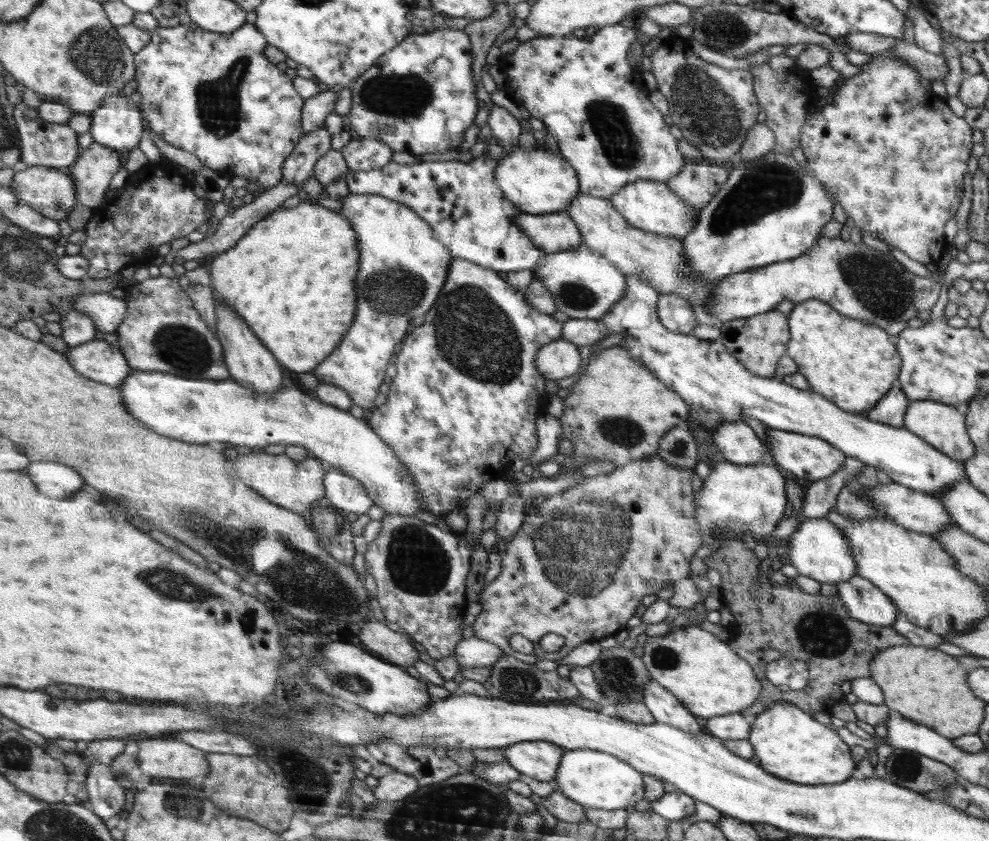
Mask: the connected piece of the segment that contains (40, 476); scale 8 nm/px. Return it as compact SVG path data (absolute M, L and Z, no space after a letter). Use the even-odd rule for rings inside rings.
M34 461L25 471L32 476L44 494L56 496L56 498L72 496L87 484L77 470L58 462Z

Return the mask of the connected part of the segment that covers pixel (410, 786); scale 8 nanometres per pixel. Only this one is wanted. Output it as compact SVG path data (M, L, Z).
M394 771L379 778L373 795L380 801L396 802L416 792L418 787L418 781L413 776Z

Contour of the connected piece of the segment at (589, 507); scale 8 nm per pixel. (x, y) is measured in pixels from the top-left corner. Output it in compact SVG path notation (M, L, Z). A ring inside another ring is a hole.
M660 456L648 457L640 461L633 461L621 468L616 468L614 472L606 476L597 476L584 479L582 483L575 484L568 490L560 491L544 499L538 500L538 505L534 506L530 512L525 513L525 519L522 527L517 534L506 543L506 554L501 558L501 572L480 594L482 611L476 617L472 630L474 637L482 640L494 642L496 646L502 648L505 655L513 656L522 662L535 664L536 661L551 660L558 661L564 658L570 650L580 646L582 643L599 642L605 636L612 635L616 630L620 630L620 624L626 624L638 608L638 602L646 594L657 594L660 590L667 588L673 580L680 580L688 577L688 568L690 568L690 558L694 552L702 546L702 537L700 537L700 526L695 521L695 496L692 496L692 478L694 468L684 470L678 467L668 465L668 462L662 461ZM548 633L559 634L564 637L565 643L558 652L546 652L540 648L539 640ZM514 635L525 636L529 642L532 642L534 653L524 654L513 649L510 640Z

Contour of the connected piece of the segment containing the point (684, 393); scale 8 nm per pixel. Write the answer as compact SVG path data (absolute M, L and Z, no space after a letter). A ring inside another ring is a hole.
M626 275L627 292L622 300L615 304L606 315L601 316L599 321L606 327L607 334L616 332L627 332L623 341L618 346L623 346L631 358L643 364L654 376L663 381L674 393L680 394L687 405L692 406L696 411L714 411L724 416L724 421L736 423L742 421L742 415L756 419L762 424L776 430L796 432L805 436L819 437L830 445L842 449L844 455L856 458L864 462L864 465L874 466L889 475L894 483L908 488L924 491L928 494L938 494L949 489L957 480L966 477L963 462L958 462L951 457L944 455L939 449L928 444L922 437L907 429L892 427L888 424L881 424L862 418L860 414L848 413L839 409L838 405L826 400L826 397L813 392L812 389L804 392L802 389L786 384L775 377L763 377L749 371L724 346L721 339L716 341L700 340L694 337L692 332L688 334L675 333L666 328L659 319L659 292L655 286L644 277L638 275Z

